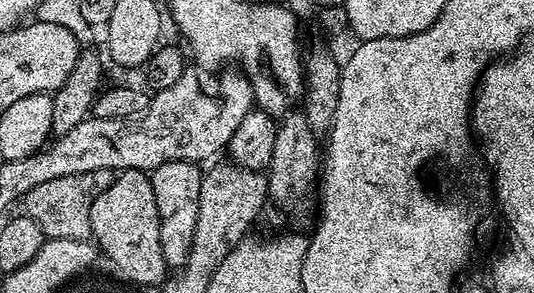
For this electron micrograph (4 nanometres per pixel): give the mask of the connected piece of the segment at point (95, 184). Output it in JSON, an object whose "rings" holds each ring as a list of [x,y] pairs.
{"rings":[[[90,170],[86,174],[66,174],[66,178],[50,178],[50,182],[42,182],[38,186],[34,186],[34,190],[30,190],[30,194],[24,196],[23,211],[41,227],[45,237],[49,240],[88,240],[92,235],[90,206],[94,206],[94,198],[98,198],[98,194],[102,194],[102,190],[106,190],[106,186],[110,186],[113,178],[114,173],[110,170]]]}

